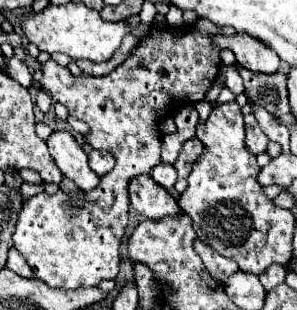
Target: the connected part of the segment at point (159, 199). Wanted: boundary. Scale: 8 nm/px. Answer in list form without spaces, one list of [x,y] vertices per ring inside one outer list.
[[[148,174],[134,178],[128,186],[132,206],[150,220],[160,220],[164,216],[178,216],[182,210],[168,190],[158,186]]]

